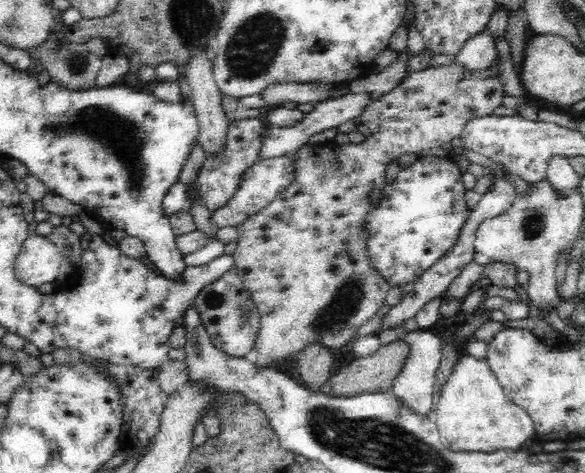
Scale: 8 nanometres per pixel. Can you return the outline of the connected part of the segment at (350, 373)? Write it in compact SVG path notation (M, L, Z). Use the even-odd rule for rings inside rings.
M401 338L382 345L370 356L357 357L351 364L341 367L338 374L336 373L328 378L328 382L318 392L333 397L351 397L357 394L390 392L396 377L400 374L404 362L406 362L406 358L408 358L408 352L410 352L410 345Z

